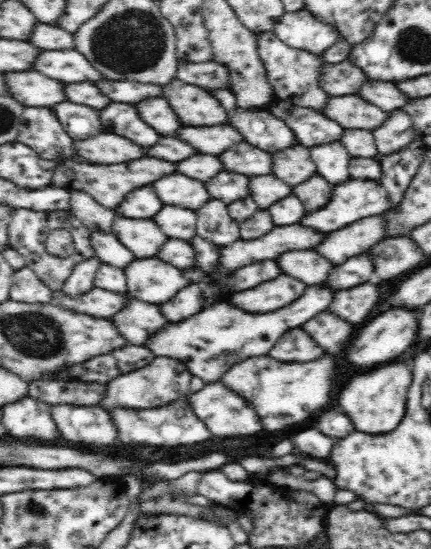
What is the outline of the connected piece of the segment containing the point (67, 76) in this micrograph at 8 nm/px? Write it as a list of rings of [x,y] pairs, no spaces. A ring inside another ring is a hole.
[[[46,50],[40,52],[34,66],[34,70],[46,74],[48,78],[62,81],[62,83],[92,82],[106,79],[98,70],[92,68],[92,64],[81,52],[77,50]]]

